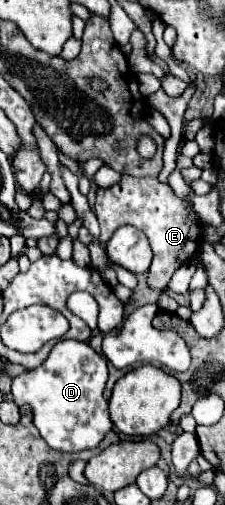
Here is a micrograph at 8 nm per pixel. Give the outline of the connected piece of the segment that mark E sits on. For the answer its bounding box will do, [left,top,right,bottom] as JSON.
[93,174,201,312]

